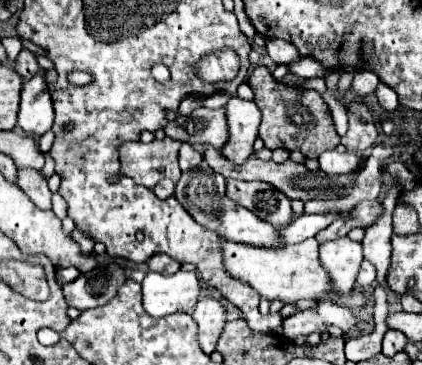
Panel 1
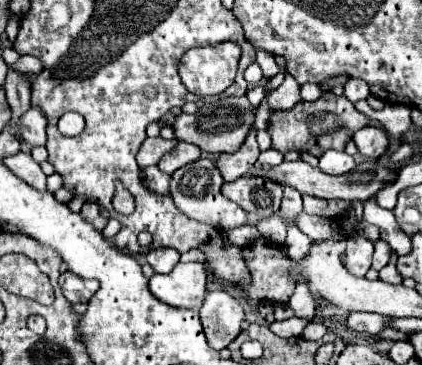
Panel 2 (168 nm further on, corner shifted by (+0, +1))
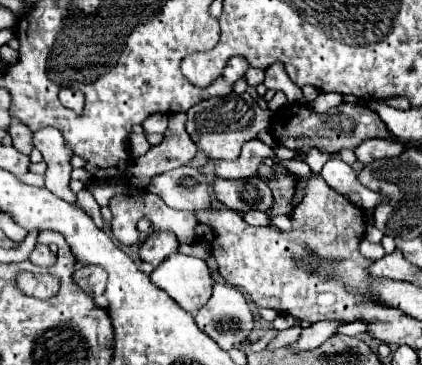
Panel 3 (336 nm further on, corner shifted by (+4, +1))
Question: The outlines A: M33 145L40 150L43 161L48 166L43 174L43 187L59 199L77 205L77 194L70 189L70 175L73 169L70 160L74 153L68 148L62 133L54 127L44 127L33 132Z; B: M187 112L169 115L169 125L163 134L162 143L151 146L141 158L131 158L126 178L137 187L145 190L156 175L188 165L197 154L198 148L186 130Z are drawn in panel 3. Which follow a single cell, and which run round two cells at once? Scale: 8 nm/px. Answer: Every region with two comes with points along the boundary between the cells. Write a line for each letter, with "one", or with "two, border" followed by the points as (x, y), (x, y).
A: one
B: one

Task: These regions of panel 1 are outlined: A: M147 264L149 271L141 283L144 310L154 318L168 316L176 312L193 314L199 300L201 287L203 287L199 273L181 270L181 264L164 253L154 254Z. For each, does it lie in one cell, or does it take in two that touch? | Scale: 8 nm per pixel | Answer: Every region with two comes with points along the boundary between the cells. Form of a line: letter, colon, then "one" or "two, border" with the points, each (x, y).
A: two, border (180, 270), (178, 269), (170, 274), (149, 271)

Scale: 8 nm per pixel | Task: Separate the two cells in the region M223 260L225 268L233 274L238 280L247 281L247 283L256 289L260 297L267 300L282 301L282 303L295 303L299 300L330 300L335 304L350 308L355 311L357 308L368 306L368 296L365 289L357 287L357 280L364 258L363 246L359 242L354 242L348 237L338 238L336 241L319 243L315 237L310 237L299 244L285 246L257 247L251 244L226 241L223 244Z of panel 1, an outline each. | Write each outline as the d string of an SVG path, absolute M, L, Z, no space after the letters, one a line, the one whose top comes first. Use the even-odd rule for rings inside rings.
M310 237L299 244L285 246L257 247L251 244L226 241L223 244L223 260L225 268L238 280L247 283L256 289L260 297L267 300L282 301L282 303L295 303L299 300L330 300L335 304L350 308L355 311L357 308L368 306L368 296L365 289L352 287L347 294L338 294L332 285L326 267L321 264L319 248L321 243L315 237Z
M348 237L323 242L319 248L319 258L338 294L347 294L356 286L355 282L365 259L361 243Z

